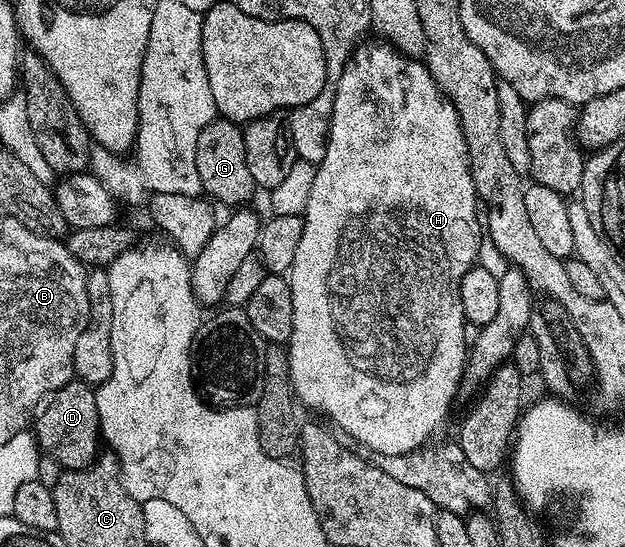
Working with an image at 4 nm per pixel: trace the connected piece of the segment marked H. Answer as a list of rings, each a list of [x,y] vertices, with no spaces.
[[[384,41],[369,42],[362,42],[356,47],[349,64],[332,88],[333,108],[329,118],[327,153],[323,153],[323,161],[316,164],[315,181],[311,181],[303,212],[303,235],[299,237],[299,249],[295,249],[295,261],[287,272],[293,306],[293,328],[287,350],[289,379],[300,406],[326,415],[338,432],[346,431],[355,442],[366,447],[366,452],[374,451],[377,457],[384,457],[409,454],[425,447],[433,439],[433,430],[448,415],[457,389],[462,388],[467,358],[467,324],[459,285],[463,281],[463,273],[470,271],[477,262],[483,238],[483,219],[479,214],[477,190],[471,177],[469,154],[457,111],[437,88],[421,59],[411,59]]]

